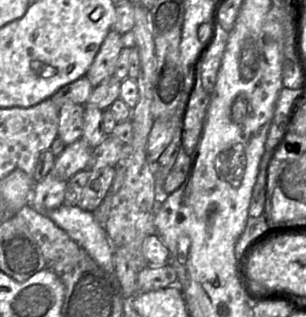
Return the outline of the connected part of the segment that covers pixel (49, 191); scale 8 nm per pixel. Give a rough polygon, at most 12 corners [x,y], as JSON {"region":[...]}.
{"region":[[49,173],[35,182],[30,205],[38,213],[64,202],[67,181]]}

